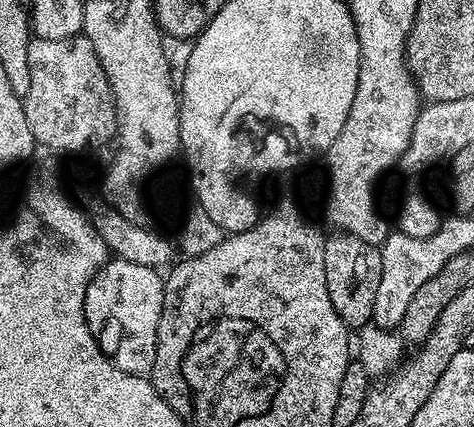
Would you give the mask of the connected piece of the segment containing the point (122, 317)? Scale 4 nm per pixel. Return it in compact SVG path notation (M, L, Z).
M116 257L110 258L91 281L85 294L85 320L101 351L119 369L132 375L152 372L164 292L165 280L158 268Z

